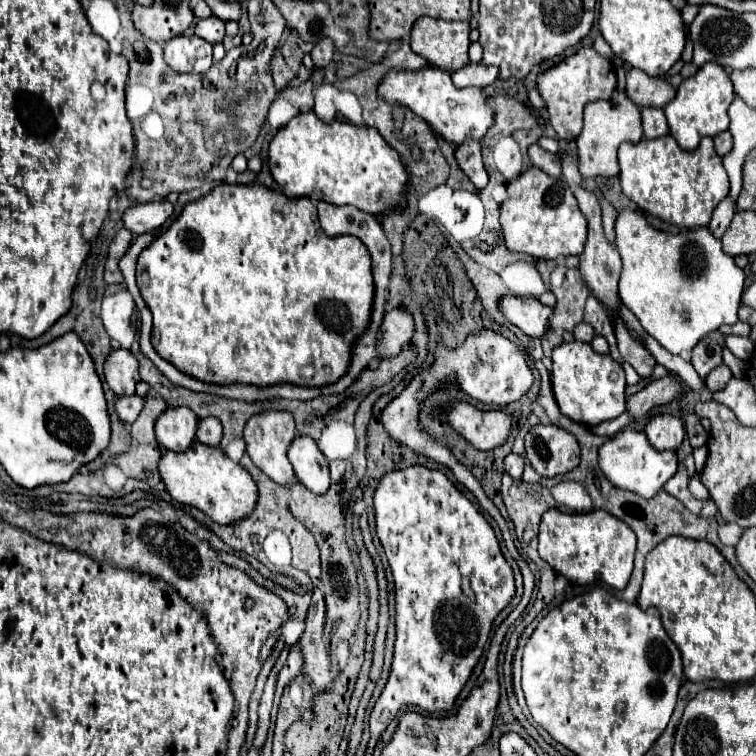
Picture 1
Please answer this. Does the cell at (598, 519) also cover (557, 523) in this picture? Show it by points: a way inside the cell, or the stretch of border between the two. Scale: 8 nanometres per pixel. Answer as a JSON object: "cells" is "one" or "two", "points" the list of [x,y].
{"cells":"one","points":[[578,531]]}

